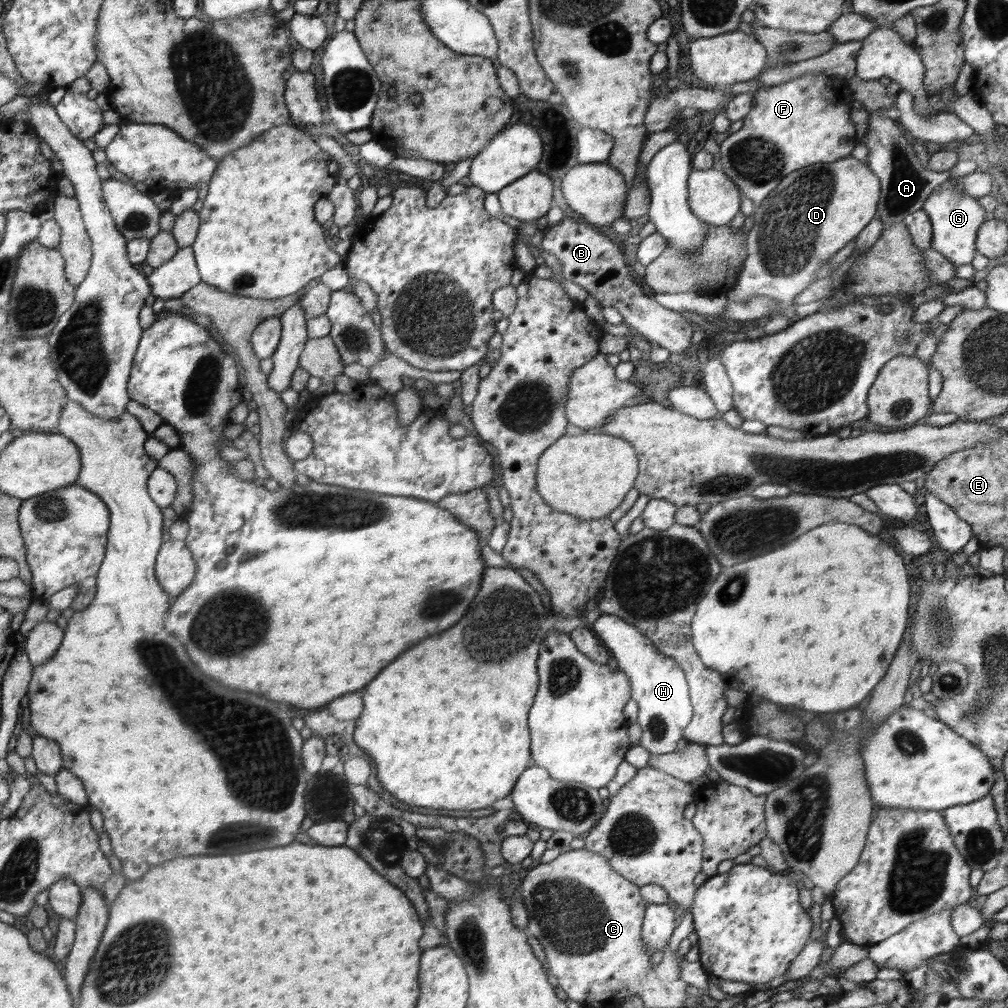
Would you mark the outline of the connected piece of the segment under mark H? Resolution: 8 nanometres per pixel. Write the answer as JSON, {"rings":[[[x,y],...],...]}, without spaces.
{"rings":[[[601,615],[592,625],[592,630],[616,659],[620,671],[629,678],[631,698],[638,704],[636,722],[642,728],[638,750],[648,754],[668,754],[677,750],[679,740],[683,739],[685,726],[693,715],[688,681],[682,668],[666,655],[659,653],[650,638],[642,636],[640,630],[626,624],[618,616]]]}

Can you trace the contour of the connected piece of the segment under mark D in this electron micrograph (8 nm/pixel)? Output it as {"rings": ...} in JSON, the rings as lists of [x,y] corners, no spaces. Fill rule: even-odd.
{"rings":[[[852,156],[839,159],[828,164],[814,164],[802,170],[794,170],[788,174],[762,204],[756,206],[754,223],[747,233],[746,261],[737,283],[726,294],[734,302],[746,302],[753,296],[775,298],[779,302],[779,312],[793,304],[794,298],[808,284],[816,280],[815,274],[839,250],[850,241],[854,241],[858,233],[874,218],[880,197],[880,182],[869,169],[865,161],[858,161]]]}

